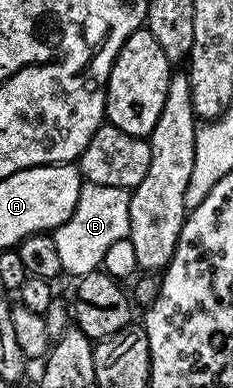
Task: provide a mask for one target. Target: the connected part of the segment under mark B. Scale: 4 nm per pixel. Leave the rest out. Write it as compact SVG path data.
M91 182L83 185L80 200L70 219L52 231L56 240L56 249L60 251L60 264L67 275L81 276L99 269L108 248L112 248L116 240L129 235L130 196L129 190L101 186Z

